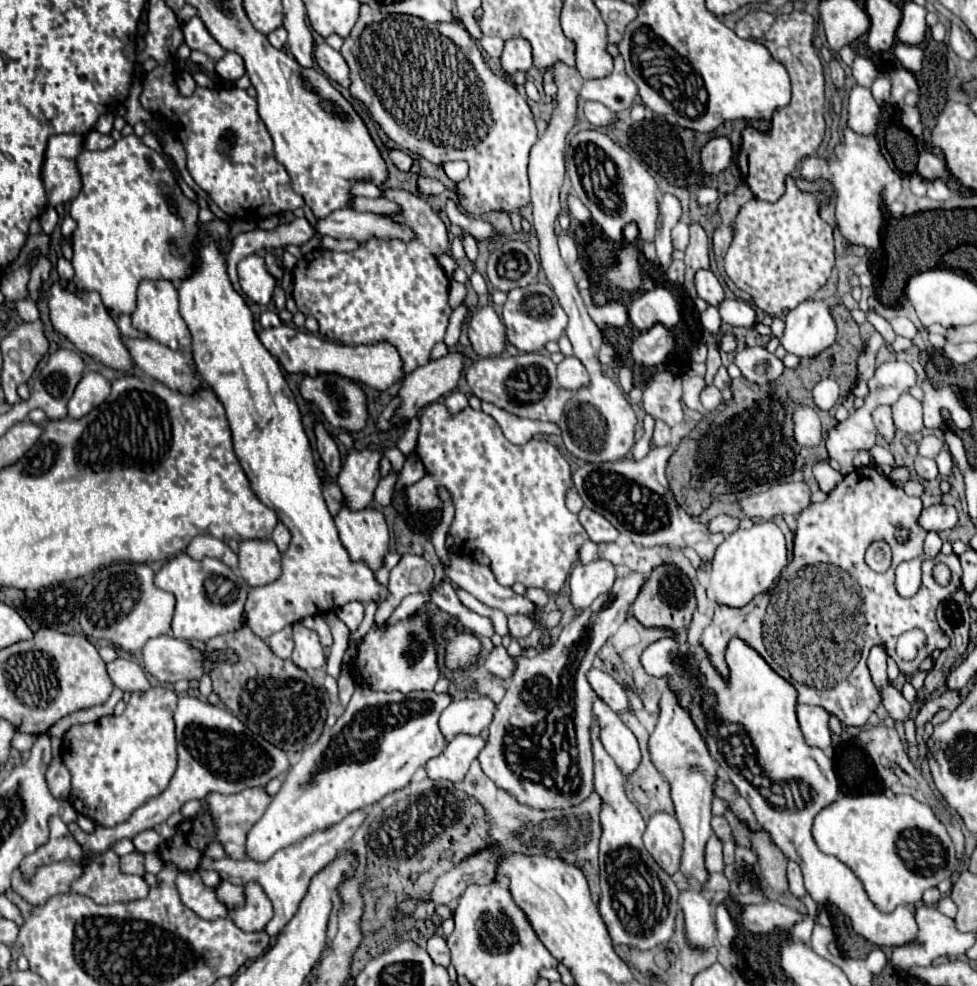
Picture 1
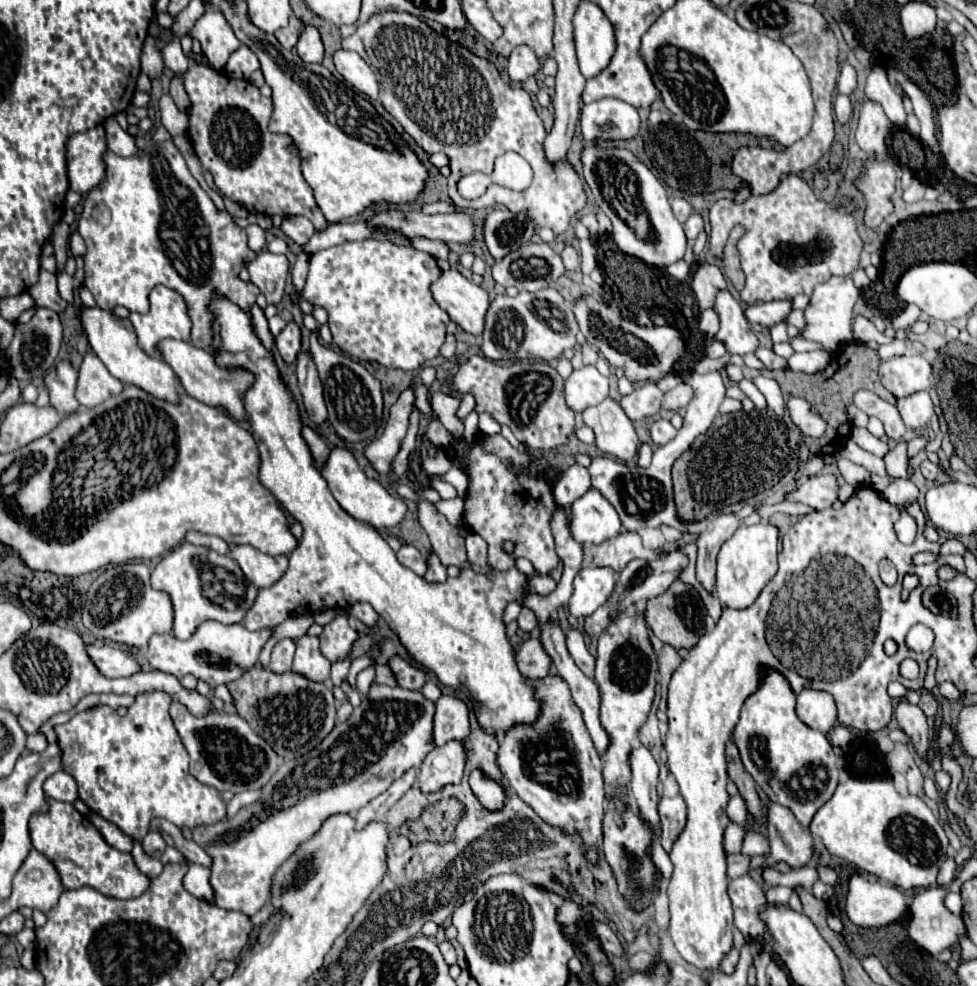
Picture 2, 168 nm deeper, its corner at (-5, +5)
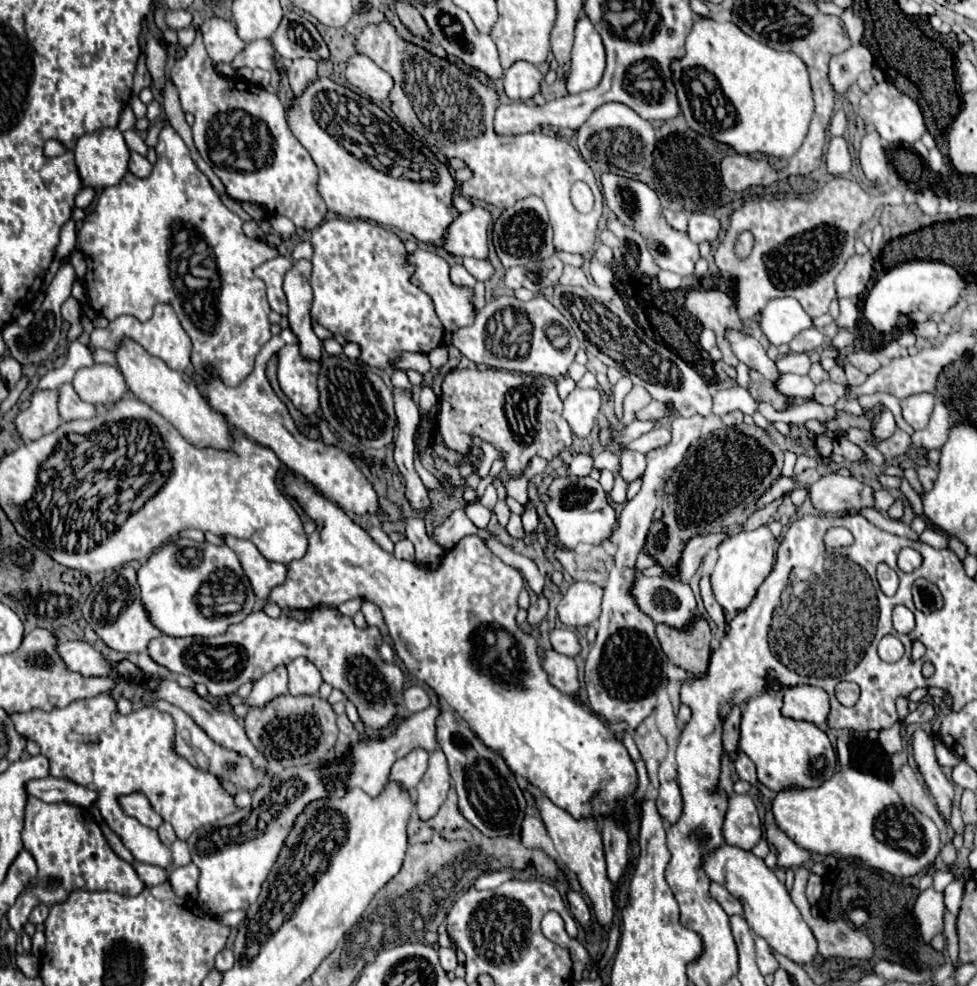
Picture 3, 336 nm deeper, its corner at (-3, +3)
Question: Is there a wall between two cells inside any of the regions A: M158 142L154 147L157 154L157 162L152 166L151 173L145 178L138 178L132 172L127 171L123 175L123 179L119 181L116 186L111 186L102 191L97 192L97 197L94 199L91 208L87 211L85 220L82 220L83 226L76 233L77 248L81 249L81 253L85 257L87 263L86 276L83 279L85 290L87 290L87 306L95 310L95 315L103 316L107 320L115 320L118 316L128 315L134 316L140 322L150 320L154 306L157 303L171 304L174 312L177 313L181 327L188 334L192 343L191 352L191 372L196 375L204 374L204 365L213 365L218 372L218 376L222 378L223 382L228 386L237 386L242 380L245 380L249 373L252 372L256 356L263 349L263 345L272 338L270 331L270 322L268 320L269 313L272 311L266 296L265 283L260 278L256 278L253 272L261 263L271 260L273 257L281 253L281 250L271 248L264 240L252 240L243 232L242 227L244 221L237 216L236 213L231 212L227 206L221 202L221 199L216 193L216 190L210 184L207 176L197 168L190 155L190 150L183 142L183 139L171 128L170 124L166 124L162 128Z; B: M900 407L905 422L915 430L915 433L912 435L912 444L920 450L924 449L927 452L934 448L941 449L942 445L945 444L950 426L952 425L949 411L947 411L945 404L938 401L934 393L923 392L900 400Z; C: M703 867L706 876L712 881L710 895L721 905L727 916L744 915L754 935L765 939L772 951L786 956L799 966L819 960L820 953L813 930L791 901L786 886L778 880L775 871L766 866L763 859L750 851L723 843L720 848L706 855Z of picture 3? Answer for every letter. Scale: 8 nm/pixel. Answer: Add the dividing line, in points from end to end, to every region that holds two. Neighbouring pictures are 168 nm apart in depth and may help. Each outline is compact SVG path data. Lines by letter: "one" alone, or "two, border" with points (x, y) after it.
A: one
B: two, border (937, 400), (933, 404), (927, 424), (915, 431)
C: two, border (712, 883), (716, 882), (722, 885), (732, 894), (740, 902), (744, 914)

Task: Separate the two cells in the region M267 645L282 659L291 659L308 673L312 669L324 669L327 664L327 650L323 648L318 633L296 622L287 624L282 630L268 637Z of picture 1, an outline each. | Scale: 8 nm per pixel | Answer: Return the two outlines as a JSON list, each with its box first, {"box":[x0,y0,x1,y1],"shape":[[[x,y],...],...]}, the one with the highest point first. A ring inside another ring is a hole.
[{"box":[291,622,327,673],"shape":[[[296,622],[293,624],[294,649],[291,656],[293,663],[308,673],[314,673],[312,669],[324,669],[327,664],[327,650],[323,648],[318,638],[318,633]]]},{"box":[267,624,293,659],"shape":[[[287,624],[282,630],[268,637],[267,645],[282,659],[291,659],[293,649],[293,624]]]}]

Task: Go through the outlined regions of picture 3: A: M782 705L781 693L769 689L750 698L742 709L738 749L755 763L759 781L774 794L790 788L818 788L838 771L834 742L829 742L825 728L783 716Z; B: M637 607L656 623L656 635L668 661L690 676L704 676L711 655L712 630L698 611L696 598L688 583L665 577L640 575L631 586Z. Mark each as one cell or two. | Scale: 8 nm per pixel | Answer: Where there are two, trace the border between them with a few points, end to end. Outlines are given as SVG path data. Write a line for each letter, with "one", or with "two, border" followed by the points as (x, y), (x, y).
A: one
B: two, border (699, 615), (689, 626), (682, 630), (669, 626), (666, 623), (656, 624)

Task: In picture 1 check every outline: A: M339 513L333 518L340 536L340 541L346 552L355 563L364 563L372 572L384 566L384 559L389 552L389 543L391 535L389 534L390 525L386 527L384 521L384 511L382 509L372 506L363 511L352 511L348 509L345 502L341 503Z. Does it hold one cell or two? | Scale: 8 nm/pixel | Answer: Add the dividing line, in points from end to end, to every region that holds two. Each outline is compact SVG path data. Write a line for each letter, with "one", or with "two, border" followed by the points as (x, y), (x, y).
A: one

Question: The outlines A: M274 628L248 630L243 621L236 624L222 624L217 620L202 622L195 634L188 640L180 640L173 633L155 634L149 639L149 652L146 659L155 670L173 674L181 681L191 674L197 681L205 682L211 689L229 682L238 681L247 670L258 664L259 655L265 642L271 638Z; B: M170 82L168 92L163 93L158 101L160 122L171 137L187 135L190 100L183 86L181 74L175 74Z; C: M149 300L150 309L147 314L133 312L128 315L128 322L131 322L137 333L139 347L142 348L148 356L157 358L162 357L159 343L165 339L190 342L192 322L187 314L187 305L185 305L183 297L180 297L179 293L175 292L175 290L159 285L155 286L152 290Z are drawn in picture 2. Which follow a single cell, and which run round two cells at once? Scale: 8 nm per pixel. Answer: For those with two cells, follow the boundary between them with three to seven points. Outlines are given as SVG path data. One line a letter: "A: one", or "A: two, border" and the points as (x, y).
A: one
B: two, border (168, 91), (174, 103), (180, 109), (187, 111)
C: one

